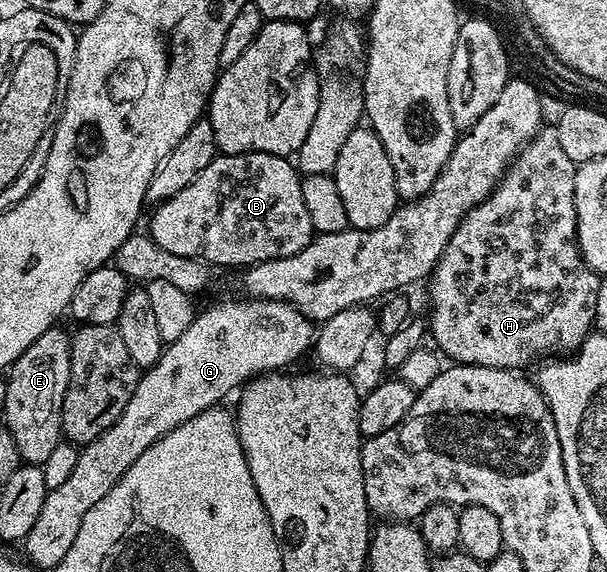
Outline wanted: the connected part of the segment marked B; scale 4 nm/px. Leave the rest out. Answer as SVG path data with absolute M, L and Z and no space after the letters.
M242 152L236 156L216 155L215 160L209 162L209 166L205 166L205 170L201 170L201 174L197 174L197 178L193 178L193 182L189 182L189 186L185 186L185 190L181 190L181 194L173 194L173 198L154 205L152 212L155 213L151 216L149 235L153 242L157 242L157 246L161 246L161 250L169 250L169 254L195 256L199 260L206 260L208 264L216 266L222 266L222 264L250 266L266 260L292 256L305 250L305 246L309 246L309 242L316 235L313 222L309 222L309 210L305 207L305 197L301 194L301 173L298 167L288 157L275 156L271 152Z

